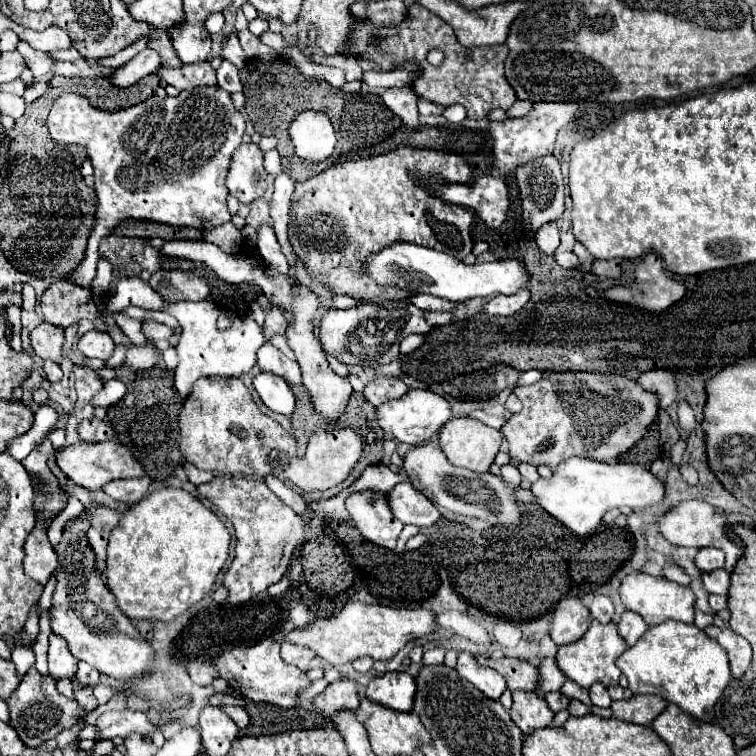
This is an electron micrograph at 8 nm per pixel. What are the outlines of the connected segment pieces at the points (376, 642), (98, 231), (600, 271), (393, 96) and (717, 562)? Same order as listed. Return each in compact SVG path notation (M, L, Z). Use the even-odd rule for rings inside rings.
M348 602L338 616L316 620L312 626L296 628L286 634L288 642L312 648L320 658L334 666L344 666L360 656L370 656L372 660L390 660L402 650L410 640L428 636L436 630L434 612L426 608L390 608L390 606L370 606L362 602Z
M198 88L180 92L176 98L164 96L154 104L154 96L124 110L100 110L94 108L86 98L78 94L62 94L48 116L48 130L56 144L84 144L88 150L88 160L94 166L94 190L98 194L96 204L96 224L90 234L86 258L82 260L78 272L70 278L72 284L88 288L96 274L99 260L99 242L104 234L110 234L120 222L125 220L146 220L170 226L188 226L198 230L212 230L224 222L232 220L226 208L226 176L230 170L230 160L234 150L242 144L246 130L246 120L240 110L234 108L232 98L222 88Z
M596 260L592 264L592 272L596 276L610 276L618 278L620 276L620 260Z
M406 86L402 90L390 88L384 92L382 100L394 114L398 114L404 120L406 126L410 126L410 128L418 126L418 108L416 108L418 94L410 86Z
M700 548L696 554L696 566L702 574L724 568L724 552L718 548Z

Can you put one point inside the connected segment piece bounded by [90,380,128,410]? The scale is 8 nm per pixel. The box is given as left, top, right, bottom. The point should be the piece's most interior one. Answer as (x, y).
(113, 390)

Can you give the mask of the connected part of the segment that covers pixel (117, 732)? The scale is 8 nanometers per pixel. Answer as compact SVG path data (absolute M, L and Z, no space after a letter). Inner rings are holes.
M120 710L120 712L104 712L98 720L96 720L96 742L98 740L112 740L116 736L128 736L130 732L138 732L138 734L148 734L152 730L156 730L154 724L150 724L150 720L146 718L144 712L134 712L134 710Z

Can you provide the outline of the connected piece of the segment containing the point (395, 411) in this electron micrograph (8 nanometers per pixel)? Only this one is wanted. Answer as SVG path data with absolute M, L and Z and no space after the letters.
M408 390L404 396L396 398L396 400L388 400L380 406L380 412L378 412L380 420L380 428L394 436L398 442L402 444L408 444L408 446L416 446L416 444L422 444L422 442L428 442L450 418L454 418L448 402L434 394L434 392L428 392L428 390Z

